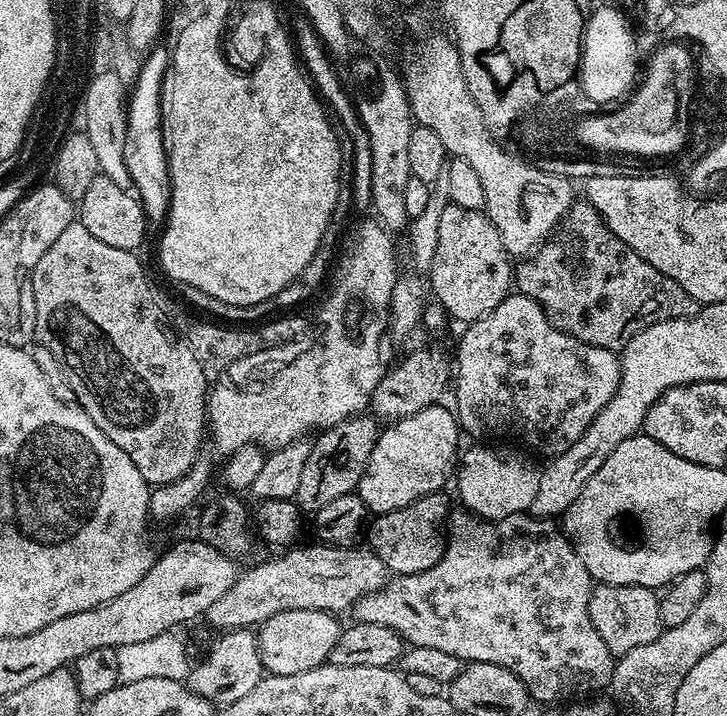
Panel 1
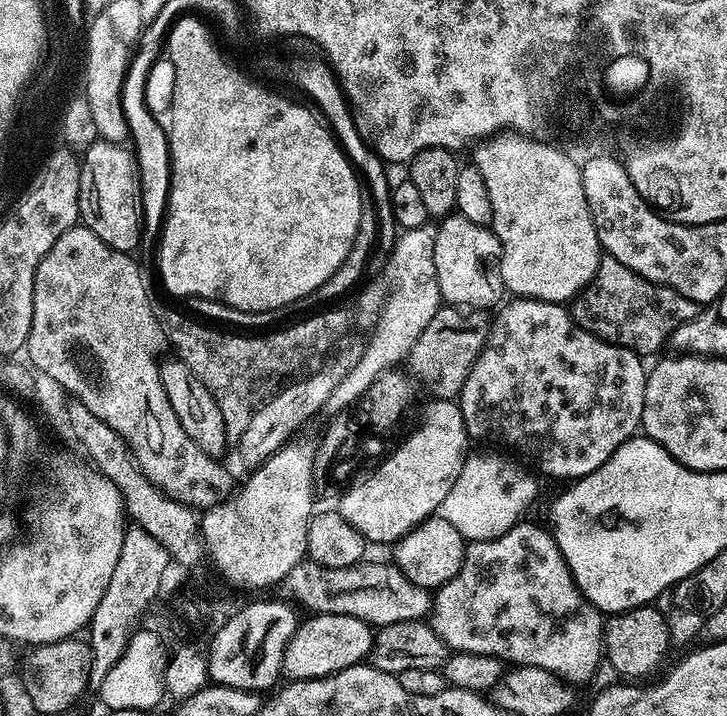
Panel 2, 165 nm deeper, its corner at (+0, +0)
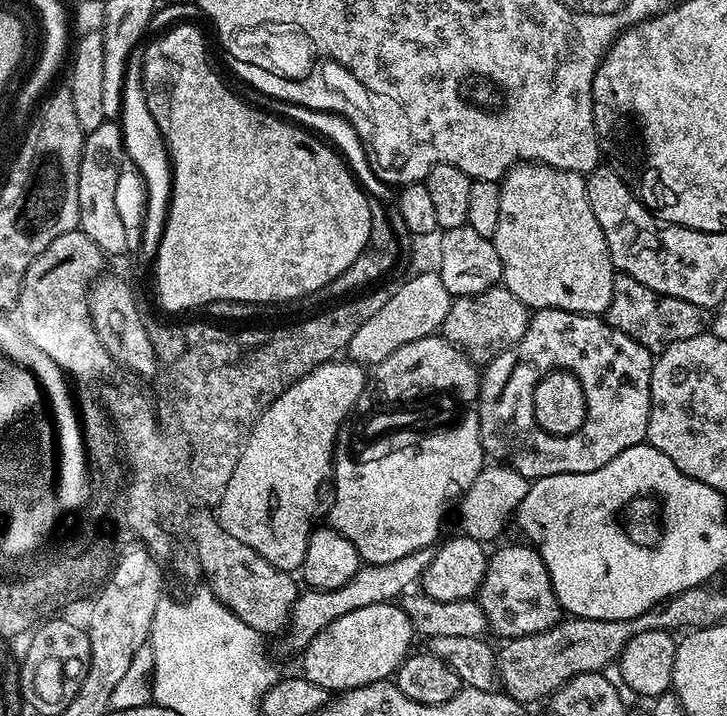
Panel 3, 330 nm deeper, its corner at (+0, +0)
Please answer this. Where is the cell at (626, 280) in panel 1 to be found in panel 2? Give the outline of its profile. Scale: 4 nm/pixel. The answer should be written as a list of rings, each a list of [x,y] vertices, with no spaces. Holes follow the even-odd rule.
[[[605,255],[592,280],[571,301],[570,311],[572,320],[582,330],[600,340],[645,354],[667,345],[674,330],[694,319],[702,308],[690,298],[678,294],[678,290],[654,284],[630,270],[630,266],[622,266],[618,258]]]

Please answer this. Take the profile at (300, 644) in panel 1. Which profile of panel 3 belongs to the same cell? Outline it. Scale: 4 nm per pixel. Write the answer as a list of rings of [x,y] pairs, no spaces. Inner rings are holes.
[[[399,603],[362,606],[330,622],[302,650],[304,679],[322,686],[329,694],[349,692],[370,682],[395,677],[400,663],[413,651],[414,625]]]

